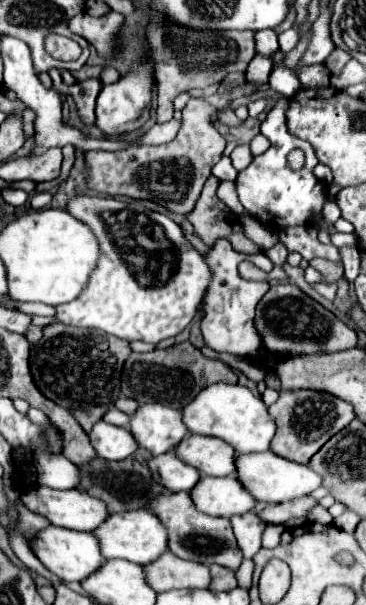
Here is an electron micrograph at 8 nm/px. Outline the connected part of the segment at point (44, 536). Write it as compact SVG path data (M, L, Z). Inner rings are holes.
M48 526L48 528L40 530L28 544L30 544L32 552L36 554L36 558L44 564L44 568L66 582L80 582L80 580L88 578L88 574L92 574L92 570L96 570L96 566L100 566L100 562L104 562L98 542L96 542L94 534L90 534L90 532L76 532L76 530L68 530L68 528Z

